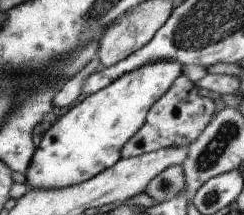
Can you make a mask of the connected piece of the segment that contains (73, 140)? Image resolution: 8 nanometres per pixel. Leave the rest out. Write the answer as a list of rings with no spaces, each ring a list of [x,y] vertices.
[[[156,62],[142,66],[138,70],[122,74],[112,83],[97,92],[88,94],[79,103],[70,107],[64,115],[52,124],[35,147],[31,162],[24,174],[23,184],[28,190],[59,190],[85,182],[101,171],[112,167],[120,158],[120,148],[143,124],[148,108],[168,89],[181,74],[181,67],[174,62]]]

